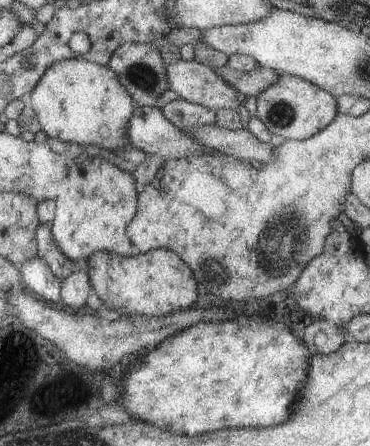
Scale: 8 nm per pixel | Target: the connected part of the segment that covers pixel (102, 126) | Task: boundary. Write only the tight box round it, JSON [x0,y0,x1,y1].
[17,55,137,151]

